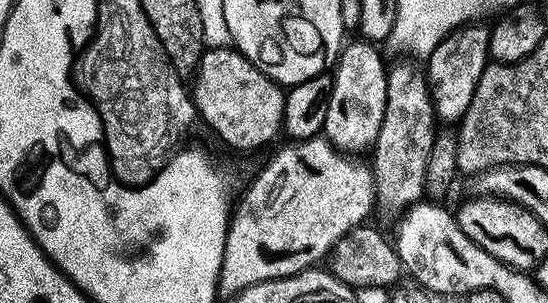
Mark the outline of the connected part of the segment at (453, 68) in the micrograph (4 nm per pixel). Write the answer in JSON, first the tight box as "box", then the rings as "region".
{"box":[423,23,491,123],"region":[[[485,23],[460,25],[451,31],[431,51],[423,65],[426,81],[429,83],[429,94],[433,100],[433,112],[441,123],[460,122],[461,116],[471,107],[471,95],[475,95],[475,87],[479,87],[479,75],[491,63],[489,55],[490,26]]]}

